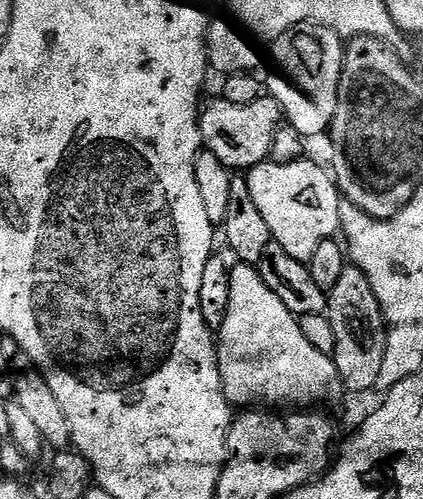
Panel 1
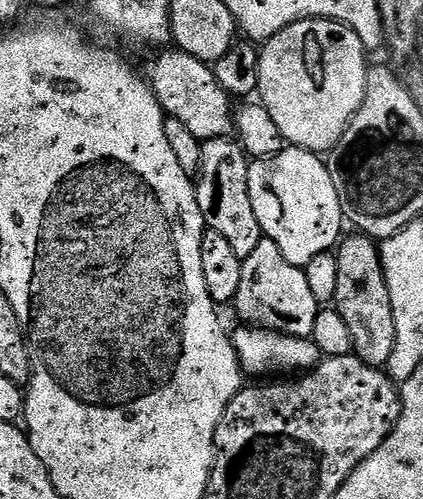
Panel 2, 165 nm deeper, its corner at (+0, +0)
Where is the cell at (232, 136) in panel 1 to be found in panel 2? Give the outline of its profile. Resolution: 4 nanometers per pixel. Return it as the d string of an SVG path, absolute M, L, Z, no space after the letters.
M171 51L162 53L146 71L148 87L165 113L178 118L178 122L182 122L182 126L186 126L186 130L190 130L190 134L202 142L231 137L234 132L234 104L222 86L218 86L215 71L190 54Z

